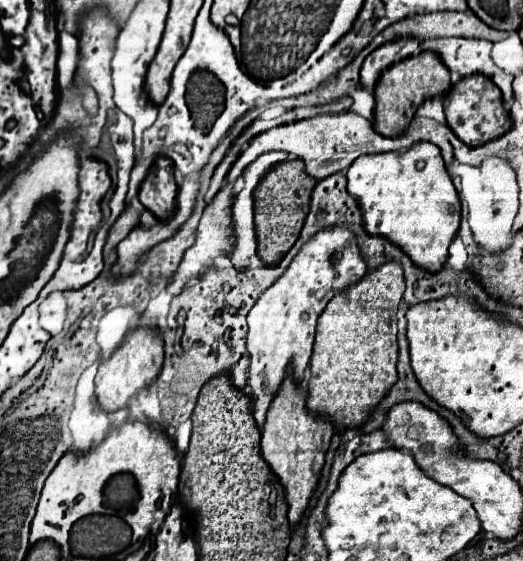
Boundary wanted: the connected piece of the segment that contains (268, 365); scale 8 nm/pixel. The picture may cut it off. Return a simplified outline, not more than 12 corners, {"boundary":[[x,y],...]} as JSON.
{"boundary":[[349,224],[311,236],[247,314],[247,384],[263,426],[297,382],[331,298],[367,264]]}

